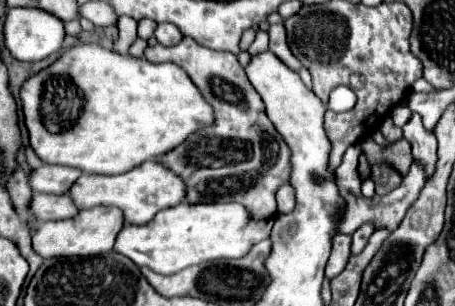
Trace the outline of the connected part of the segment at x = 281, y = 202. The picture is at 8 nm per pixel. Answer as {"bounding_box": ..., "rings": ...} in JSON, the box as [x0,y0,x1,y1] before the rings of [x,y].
{"bounding_box":[276,184,296,214],"rings":[[[289,184],[282,185],[276,193],[276,200],[279,214],[290,213],[296,205],[294,189]]]}

